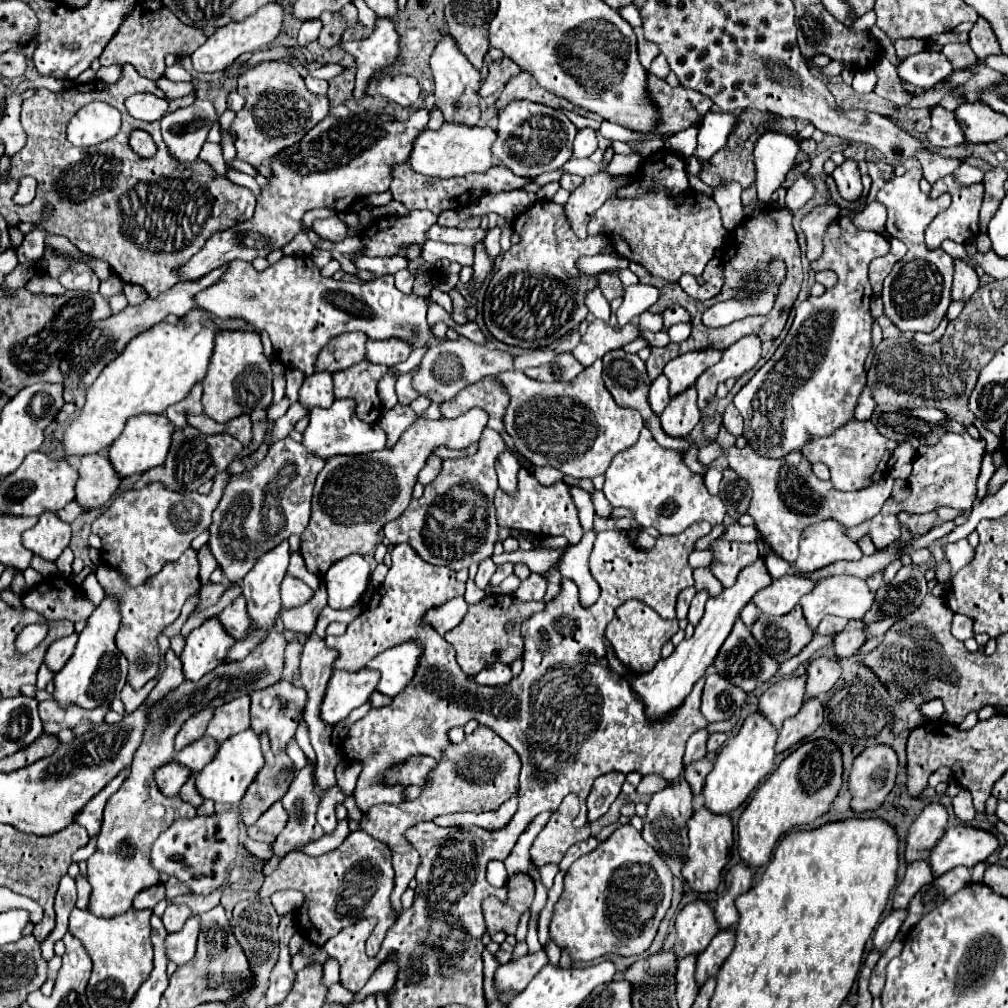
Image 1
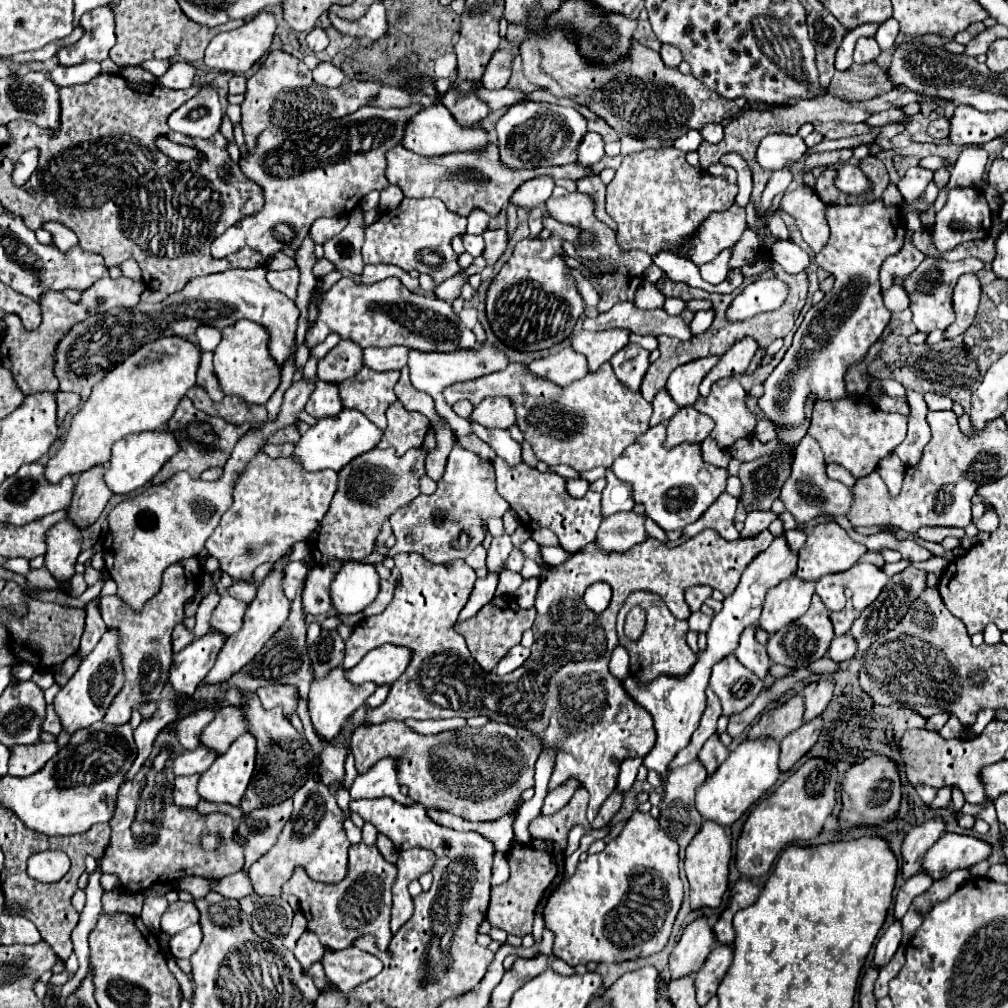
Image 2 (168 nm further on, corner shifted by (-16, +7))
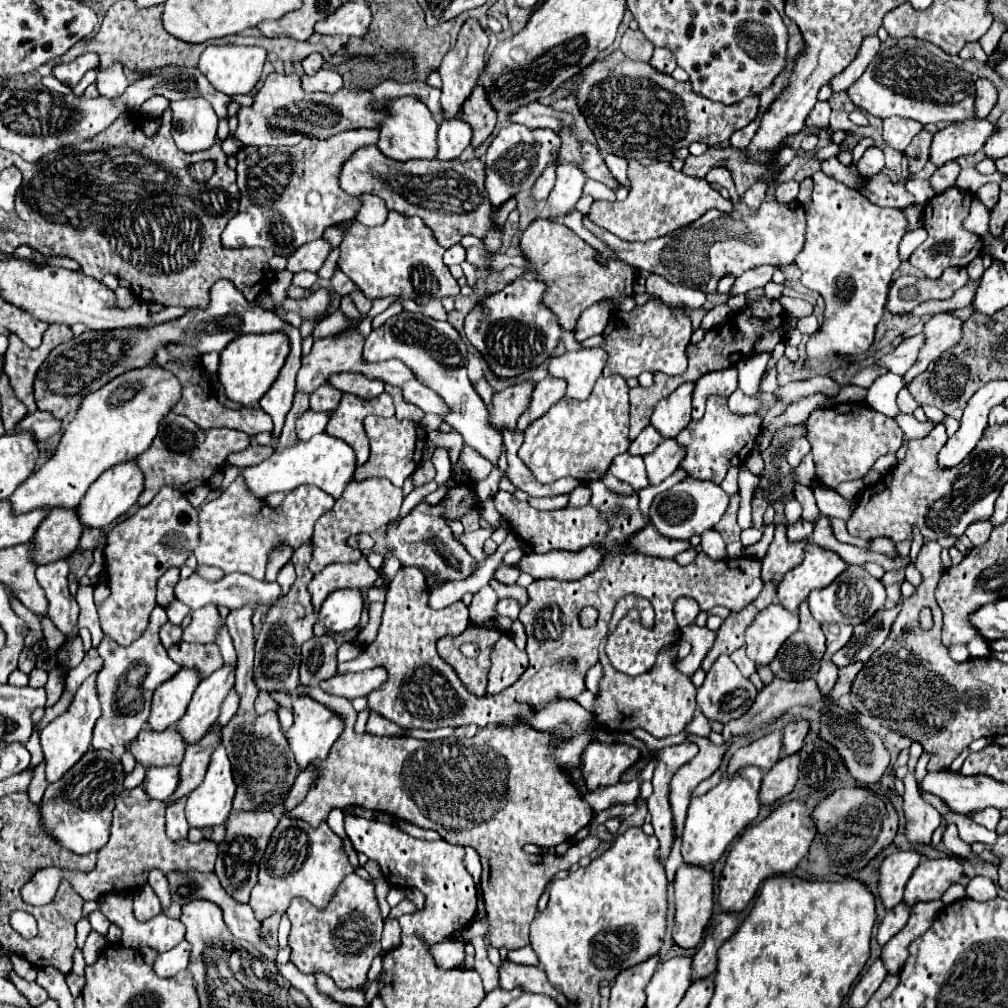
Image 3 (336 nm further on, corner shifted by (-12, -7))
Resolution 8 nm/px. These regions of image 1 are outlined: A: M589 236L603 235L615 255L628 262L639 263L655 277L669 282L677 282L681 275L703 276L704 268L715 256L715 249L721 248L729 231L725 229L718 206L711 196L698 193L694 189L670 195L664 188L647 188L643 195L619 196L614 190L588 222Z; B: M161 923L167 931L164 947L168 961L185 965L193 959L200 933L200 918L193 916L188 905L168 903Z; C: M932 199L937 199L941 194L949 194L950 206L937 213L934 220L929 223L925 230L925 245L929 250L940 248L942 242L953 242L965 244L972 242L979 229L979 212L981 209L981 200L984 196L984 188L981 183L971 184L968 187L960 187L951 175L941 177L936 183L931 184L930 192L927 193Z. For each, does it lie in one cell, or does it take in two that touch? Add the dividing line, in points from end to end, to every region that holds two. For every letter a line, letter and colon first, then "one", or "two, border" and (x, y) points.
A: one
B: two, border (192, 916), (178, 930), (167, 934)
C: one

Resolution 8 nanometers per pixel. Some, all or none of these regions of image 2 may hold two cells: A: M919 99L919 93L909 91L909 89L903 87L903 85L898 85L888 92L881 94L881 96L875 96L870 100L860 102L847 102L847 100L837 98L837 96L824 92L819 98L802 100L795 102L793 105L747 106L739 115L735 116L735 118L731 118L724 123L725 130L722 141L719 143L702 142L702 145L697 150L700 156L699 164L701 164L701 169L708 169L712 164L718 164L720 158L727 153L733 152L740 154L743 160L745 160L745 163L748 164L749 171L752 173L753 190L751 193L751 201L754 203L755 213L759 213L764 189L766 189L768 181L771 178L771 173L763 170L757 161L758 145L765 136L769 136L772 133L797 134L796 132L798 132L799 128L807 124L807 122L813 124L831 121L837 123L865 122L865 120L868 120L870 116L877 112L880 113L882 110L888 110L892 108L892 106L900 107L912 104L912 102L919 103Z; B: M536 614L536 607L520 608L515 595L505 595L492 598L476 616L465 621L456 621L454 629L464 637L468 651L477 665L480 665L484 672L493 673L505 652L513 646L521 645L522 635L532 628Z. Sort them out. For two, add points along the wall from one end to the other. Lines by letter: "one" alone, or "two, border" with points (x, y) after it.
A: one
B: one

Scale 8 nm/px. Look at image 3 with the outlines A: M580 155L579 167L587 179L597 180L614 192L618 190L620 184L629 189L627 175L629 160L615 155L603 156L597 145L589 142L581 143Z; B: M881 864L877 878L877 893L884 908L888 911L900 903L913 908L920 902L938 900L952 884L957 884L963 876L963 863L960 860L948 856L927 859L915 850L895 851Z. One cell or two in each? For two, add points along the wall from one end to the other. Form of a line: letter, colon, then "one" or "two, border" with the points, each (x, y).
A: two, border (604, 156), (603, 160), (606, 167), (619, 184)
B: two, border (923, 857), (909, 875), (903, 889), (902, 902)

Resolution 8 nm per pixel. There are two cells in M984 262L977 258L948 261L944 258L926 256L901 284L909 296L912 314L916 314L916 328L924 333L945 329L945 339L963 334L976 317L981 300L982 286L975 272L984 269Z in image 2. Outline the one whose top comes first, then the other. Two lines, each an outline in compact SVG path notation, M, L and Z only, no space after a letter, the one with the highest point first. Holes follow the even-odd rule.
M926 256L924 261L912 271L907 279L903 279L901 284L909 296L909 305L912 314L916 314L916 328L924 333L933 330L947 329L949 324L953 324L956 311L953 309L953 288L957 284L960 276L966 273L975 273L984 269L984 262L977 258L965 258L959 261L948 261L944 258Z
M975 273L960 276L953 288L953 309L956 316L953 324L945 329L945 339L951 339L963 334L970 328L976 317L981 300L982 286Z

